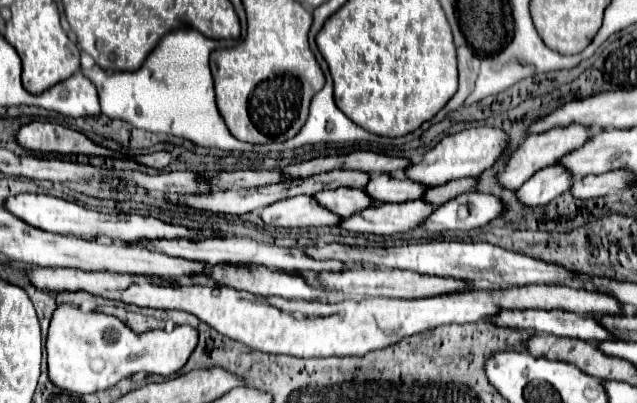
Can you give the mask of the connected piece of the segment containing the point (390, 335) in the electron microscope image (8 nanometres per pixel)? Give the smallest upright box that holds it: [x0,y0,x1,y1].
[26,268,618,358]

